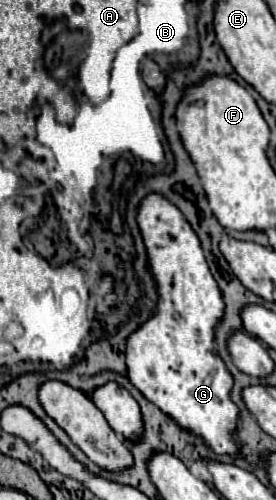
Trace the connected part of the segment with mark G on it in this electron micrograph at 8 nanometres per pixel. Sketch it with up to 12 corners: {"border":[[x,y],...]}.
{"border":[[162,195],[138,225],[160,301],[128,379],[216,455],[240,409],[218,355],[222,291]]}

